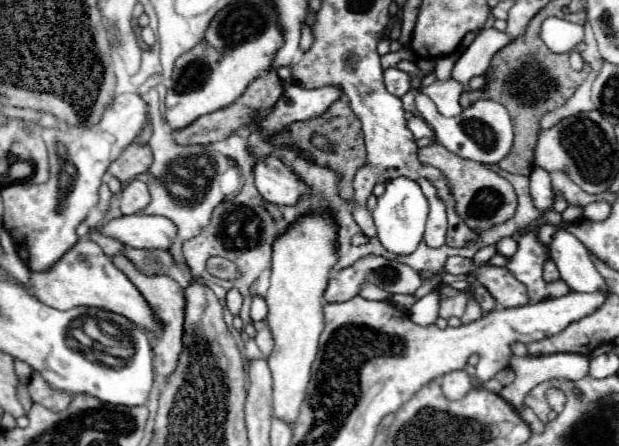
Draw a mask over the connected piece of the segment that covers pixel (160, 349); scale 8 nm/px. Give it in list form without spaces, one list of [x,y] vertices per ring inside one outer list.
[[[116,254],[112,258],[112,262],[142,292],[142,296],[148,300],[148,304],[152,306],[158,320],[164,324],[162,334],[156,338],[156,346],[154,346],[154,370],[158,376],[168,378],[168,374],[172,374],[172,370],[176,370],[176,362],[180,360],[180,350],[184,348],[184,344],[182,344],[182,336],[184,336],[184,288],[176,280],[172,280],[170,276],[144,276],[122,254]]]

